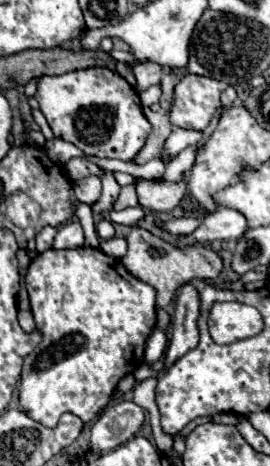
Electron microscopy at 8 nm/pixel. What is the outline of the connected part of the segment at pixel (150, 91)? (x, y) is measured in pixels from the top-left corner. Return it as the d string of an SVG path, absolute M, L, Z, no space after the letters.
M152 85L152 87L148 87L146 91L142 91L142 93L140 93L140 99L142 99L142 105L144 105L144 107L154 105L154 103L160 99L160 85Z

